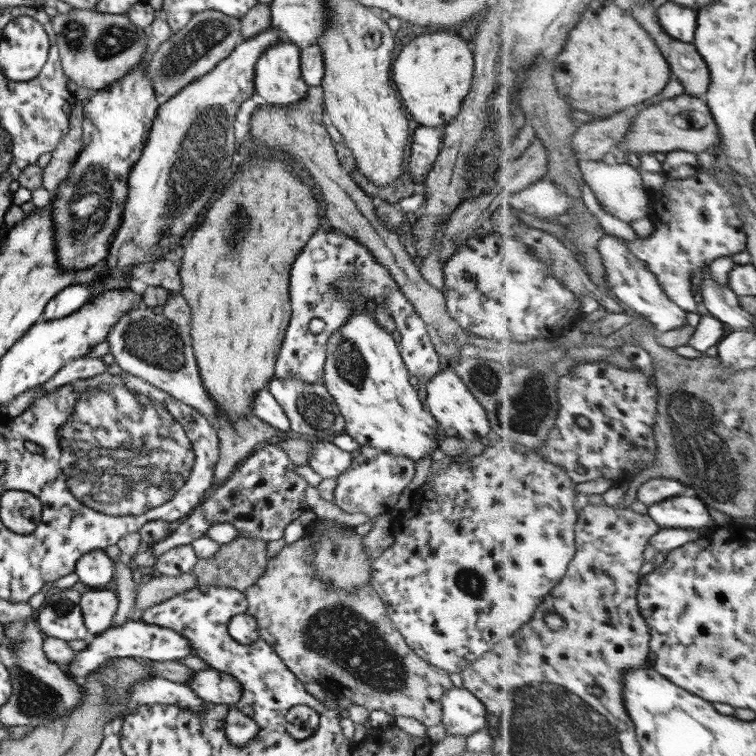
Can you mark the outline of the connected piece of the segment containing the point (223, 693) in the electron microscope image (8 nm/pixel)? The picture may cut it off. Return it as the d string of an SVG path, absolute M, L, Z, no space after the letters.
M209 668L192 672L184 686L206 704L231 706L240 697L240 685L231 676Z

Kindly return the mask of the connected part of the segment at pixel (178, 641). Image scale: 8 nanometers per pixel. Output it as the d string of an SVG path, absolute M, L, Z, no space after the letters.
M142 621L125 622L123 626L113 627L95 634L95 636L88 637L88 646L76 652L76 656L69 664L59 664L59 667L68 672L68 676L74 681L80 681L85 678L87 674L91 674L100 665L105 664L111 658L141 658L152 663L159 663L165 661L177 661L183 657L190 656L188 643L180 634L170 630L169 628L162 628L161 626L154 626L151 624L144 624Z

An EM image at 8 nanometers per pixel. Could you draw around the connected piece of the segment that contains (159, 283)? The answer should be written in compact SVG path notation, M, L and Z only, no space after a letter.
M168 259L136 265L130 274L130 280L137 279L145 285L165 288L171 293L180 292L178 269Z

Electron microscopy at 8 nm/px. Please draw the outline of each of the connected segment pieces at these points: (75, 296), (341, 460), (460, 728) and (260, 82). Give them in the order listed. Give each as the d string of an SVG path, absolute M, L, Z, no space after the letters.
M83 285L65 287L47 302L39 319L47 322L47 320L57 320L57 318L69 316L87 302L89 292L88 287Z
M330 439L311 443L307 465L322 479L336 478L349 466L350 452L345 452L330 442Z
M449 688L449 691L441 695L441 724L445 726L445 734L451 736L469 736L473 732L484 730L487 726L486 711L483 703L477 700L475 696L471 695L463 688Z
M279 41L261 53L254 64L254 92L264 100L267 105L289 105L305 97L307 84L303 82L300 74L300 46L291 41Z

